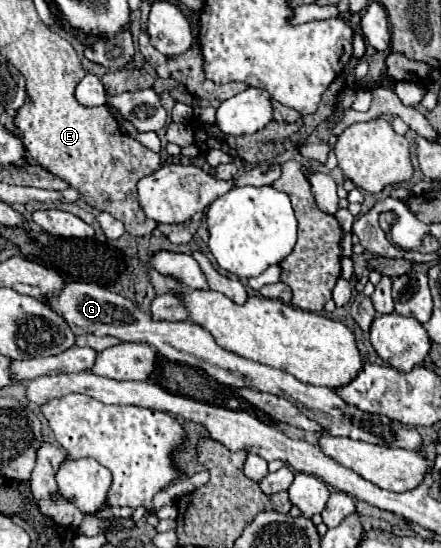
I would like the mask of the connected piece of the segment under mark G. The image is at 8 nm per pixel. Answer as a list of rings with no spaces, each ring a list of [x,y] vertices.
[[[68,282],[58,298],[50,300],[48,306],[56,310],[60,316],[66,318],[72,332],[76,336],[80,334],[96,334],[96,336],[114,336],[124,342],[144,342],[154,346],[164,358],[188,366],[202,368],[206,374],[216,378],[218,382],[230,386],[230,388],[252,388],[258,392],[274,394],[280,398],[286,398],[302,410],[308,418],[314,418],[328,434],[332,436],[346,436],[352,440],[362,440],[370,444],[382,444],[392,448],[410,448],[410,450],[422,450],[422,438],[414,428],[406,428],[400,422],[394,422],[382,414],[366,414],[358,410],[356,406],[350,406],[334,394],[334,390],[324,386],[312,386],[296,380],[292,374],[258,364],[254,360],[242,358],[234,352],[224,350],[214,342],[214,336],[208,330],[202,330],[196,322],[154,322],[148,312],[142,312],[138,304],[132,300],[114,294],[98,284],[86,284],[86,282]]]

